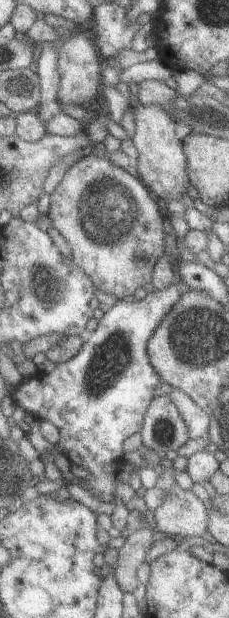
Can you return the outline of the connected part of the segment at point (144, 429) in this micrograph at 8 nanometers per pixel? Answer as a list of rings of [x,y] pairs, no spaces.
[[[165,394],[152,397],[140,425],[142,445],[159,455],[173,455],[189,439],[183,419]]]

